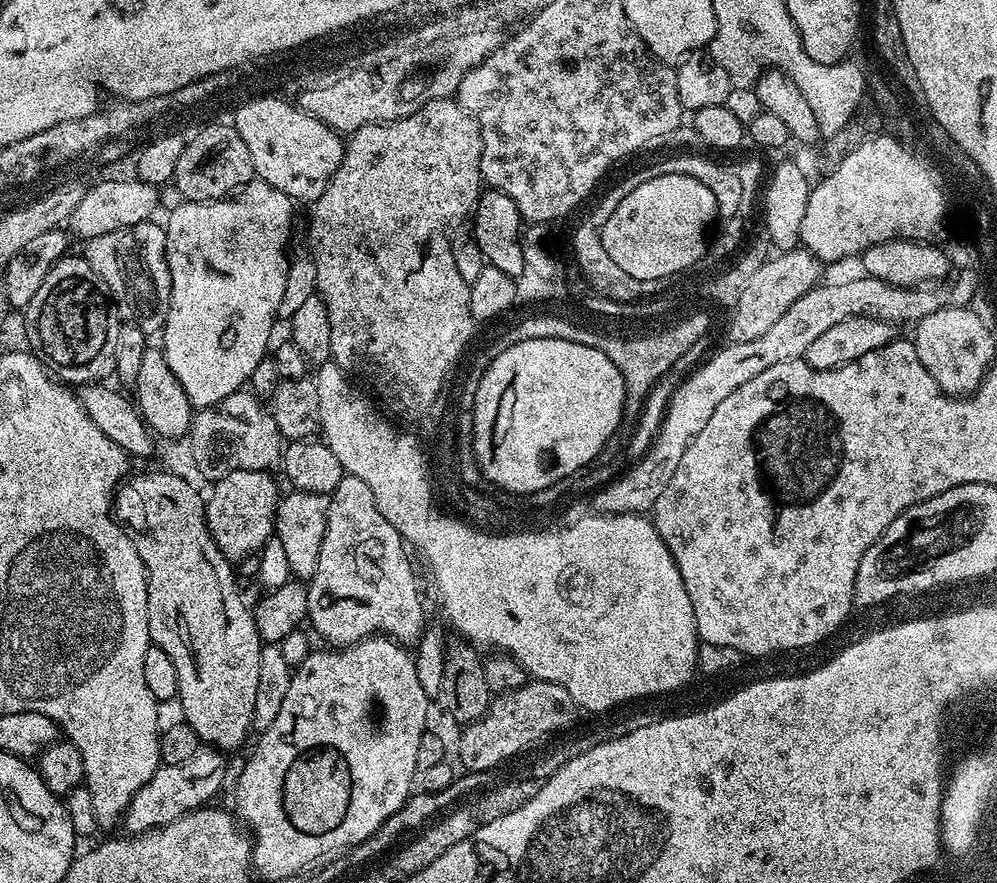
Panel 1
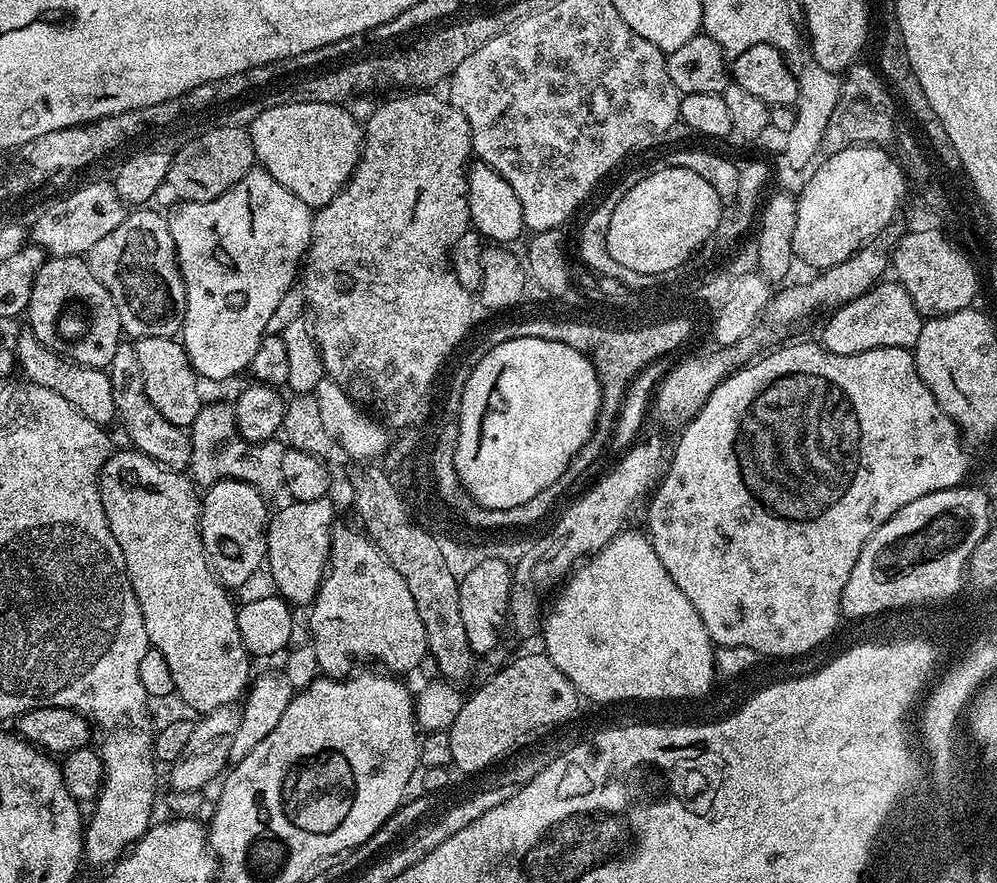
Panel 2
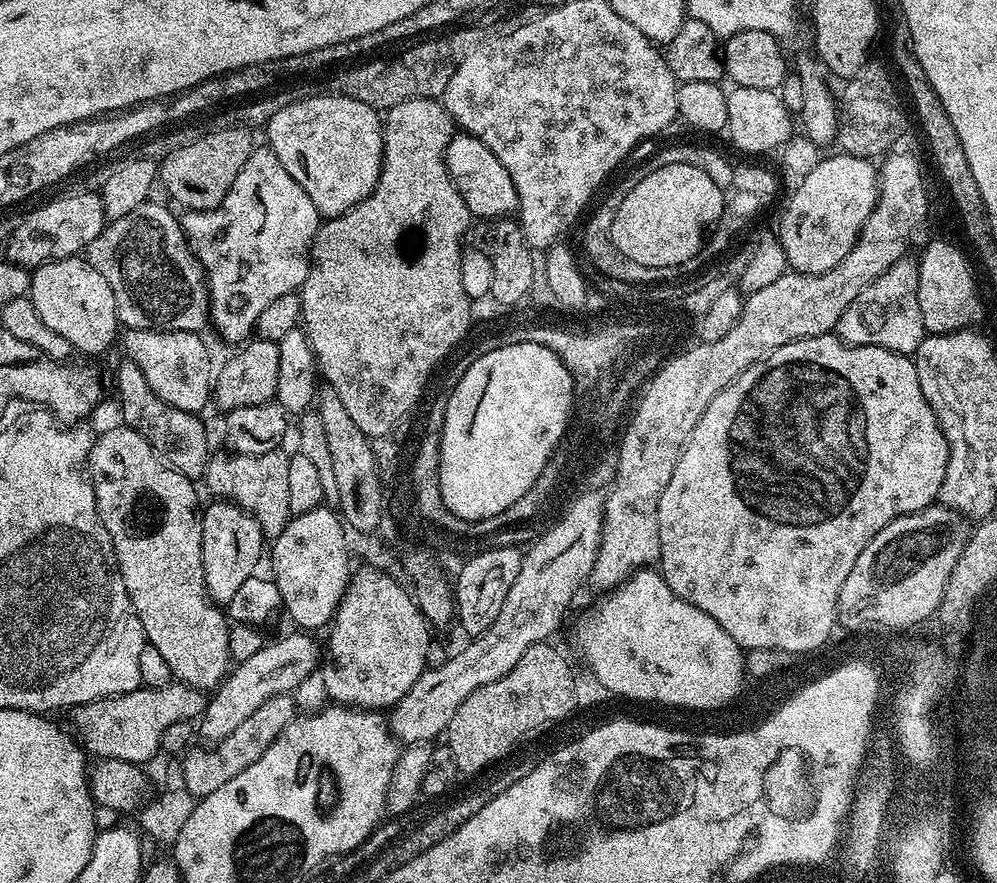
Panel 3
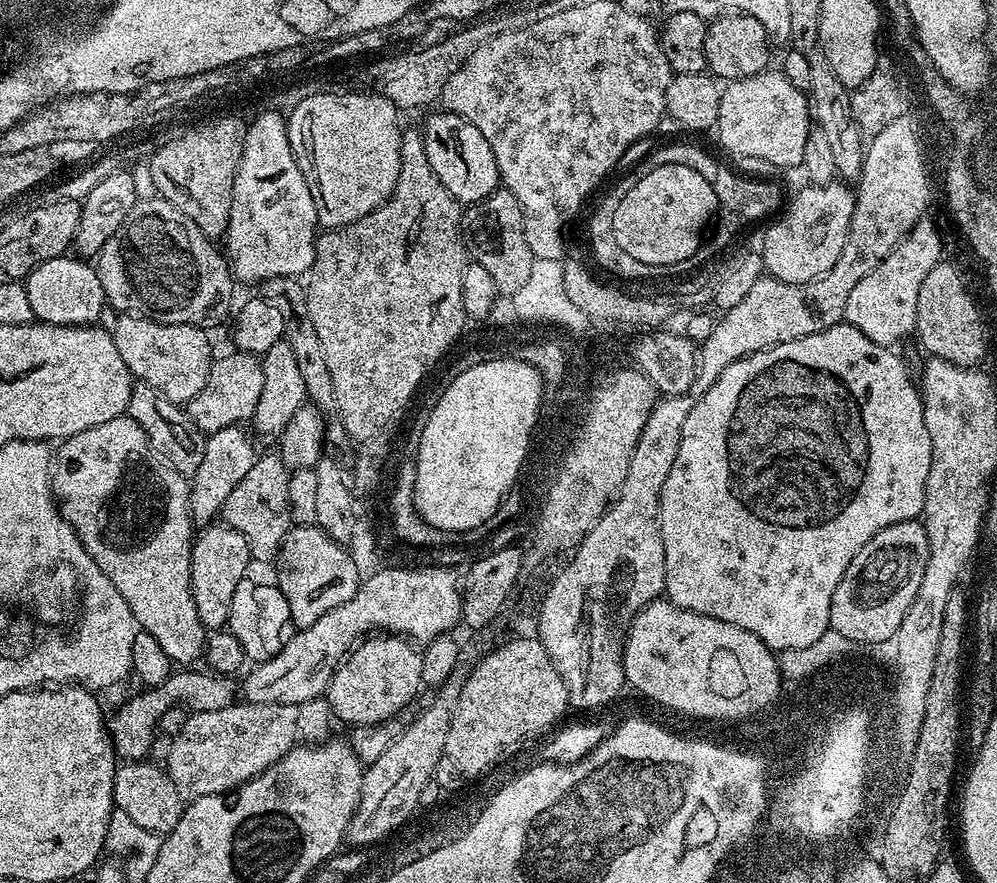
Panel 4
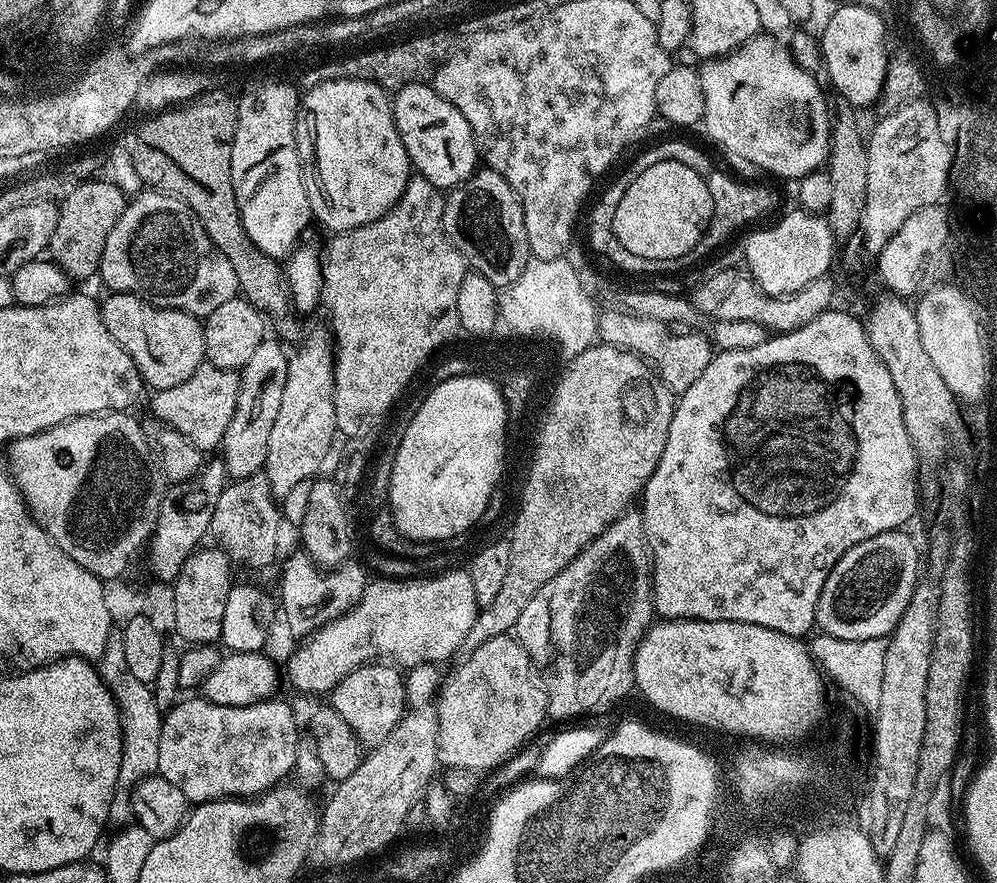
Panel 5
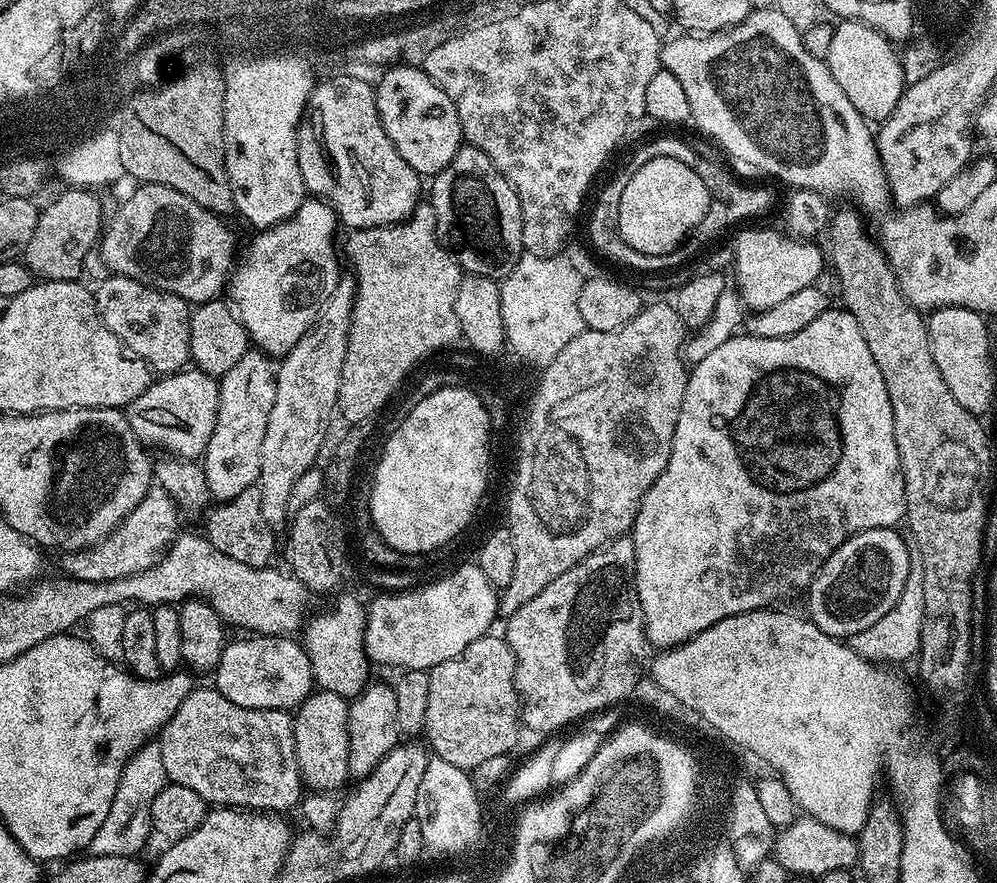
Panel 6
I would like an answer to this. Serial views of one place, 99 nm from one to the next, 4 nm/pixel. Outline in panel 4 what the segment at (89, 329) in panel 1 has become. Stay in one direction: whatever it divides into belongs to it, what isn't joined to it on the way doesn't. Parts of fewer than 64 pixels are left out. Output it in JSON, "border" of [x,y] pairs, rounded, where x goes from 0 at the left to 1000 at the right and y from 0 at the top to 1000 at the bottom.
{"border":[[[65,288],[38,300],[23,318],[30,337],[30,351],[37,364],[45,367],[95,368],[106,350],[102,319],[87,293]]]}

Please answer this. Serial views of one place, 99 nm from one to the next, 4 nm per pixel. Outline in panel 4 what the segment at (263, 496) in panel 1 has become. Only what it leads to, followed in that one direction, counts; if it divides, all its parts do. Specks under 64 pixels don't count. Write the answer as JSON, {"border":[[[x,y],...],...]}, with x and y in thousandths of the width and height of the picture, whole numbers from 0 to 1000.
{"border":[[[213,593],[204,599],[194,613],[192,623],[193,677],[199,700],[209,713],[221,713],[229,706],[231,682],[239,659],[245,656],[247,639],[252,632],[247,612],[238,601],[226,593]]]}

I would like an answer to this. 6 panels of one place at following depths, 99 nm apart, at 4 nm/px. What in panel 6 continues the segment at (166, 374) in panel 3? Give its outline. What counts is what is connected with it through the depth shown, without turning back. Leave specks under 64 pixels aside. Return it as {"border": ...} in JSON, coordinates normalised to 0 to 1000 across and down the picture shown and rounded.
{"border":[[[110,310],[98,330],[96,353],[101,365],[123,387],[130,398],[141,403],[156,424],[172,424],[188,418],[191,412],[191,360],[188,340],[170,331],[159,331],[149,322],[134,315]]]}

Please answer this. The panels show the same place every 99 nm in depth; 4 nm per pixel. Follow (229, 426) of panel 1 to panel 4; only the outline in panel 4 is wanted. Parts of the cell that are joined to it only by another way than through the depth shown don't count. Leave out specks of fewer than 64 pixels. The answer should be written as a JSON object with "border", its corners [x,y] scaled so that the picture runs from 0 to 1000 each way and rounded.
{"border":[[[262,515],[255,528],[251,528],[247,541],[243,541],[243,546],[231,555],[231,564],[227,564],[223,576],[224,592],[247,612],[252,632],[276,635],[283,609],[287,609],[289,599],[294,597],[291,573],[288,572],[290,538],[291,531],[280,515]]]}

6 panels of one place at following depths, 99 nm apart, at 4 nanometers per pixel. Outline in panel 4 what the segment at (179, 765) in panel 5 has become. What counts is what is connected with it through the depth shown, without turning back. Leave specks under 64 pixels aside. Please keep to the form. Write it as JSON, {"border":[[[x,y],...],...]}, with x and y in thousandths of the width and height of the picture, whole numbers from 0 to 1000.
{"border":[[[235,795],[227,804],[207,804],[189,810],[183,827],[172,835],[166,873],[179,899],[192,908],[220,897],[232,897],[263,877],[298,846],[299,802],[295,797]]]}

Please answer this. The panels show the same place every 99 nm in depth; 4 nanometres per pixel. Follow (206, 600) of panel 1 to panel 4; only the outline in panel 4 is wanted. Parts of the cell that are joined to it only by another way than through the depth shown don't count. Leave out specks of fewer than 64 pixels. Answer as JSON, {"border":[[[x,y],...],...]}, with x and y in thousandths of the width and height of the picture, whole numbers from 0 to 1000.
{"border":[[[128,470],[110,473],[110,478],[102,478],[102,482],[90,482],[90,487],[82,487],[82,492],[74,492],[68,497],[59,499],[60,527],[51,531],[52,556],[58,563],[58,574],[64,589],[70,591],[70,596],[78,605],[86,627],[98,636],[102,650],[114,659],[114,668],[126,677],[126,686],[130,686],[132,699],[136,701],[137,708],[146,717],[154,721],[158,732],[166,736],[166,741],[172,745],[174,753],[193,754],[196,747],[200,749],[205,741],[205,726],[207,724],[207,712],[203,703],[199,700],[195,680],[193,677],[193,660],[191,659],[191,646],[193,644],[192,623],[195,613],[195,595],[193,592],[193,582],[189,579],[189,555],[190,545],[182,539],[180,535],[168,528],[162,529],[161,522],[148,503],[146,492],[138,478],[131,476]]]}

